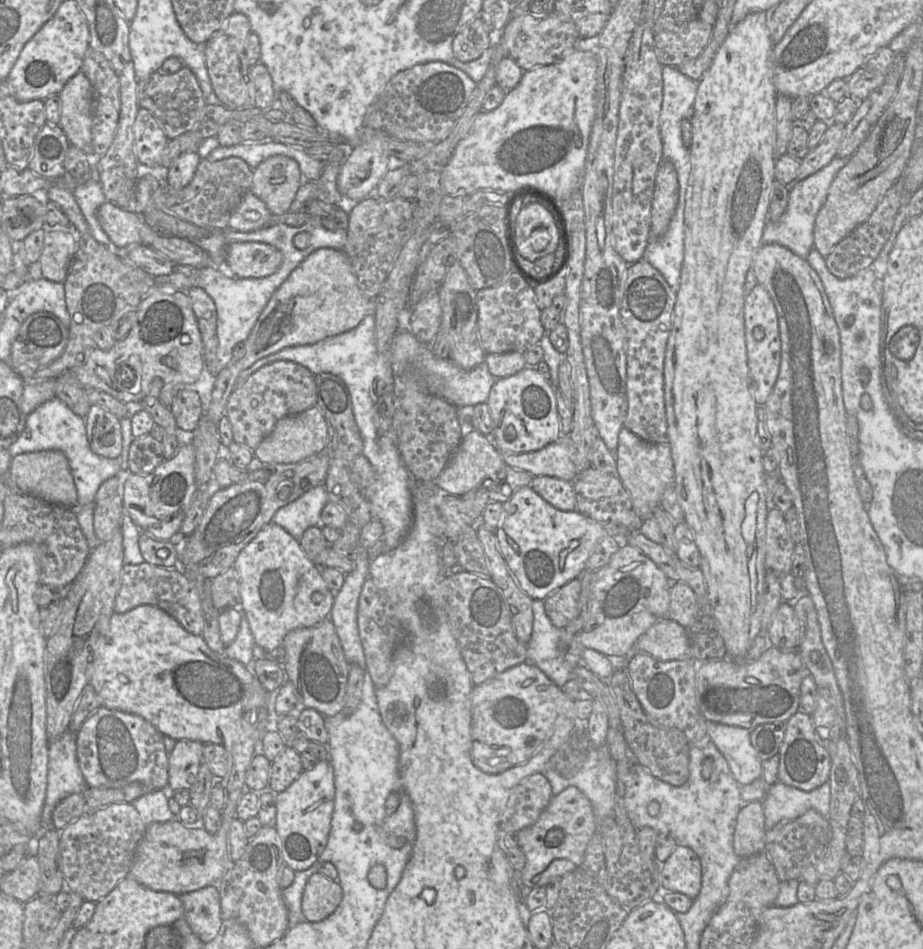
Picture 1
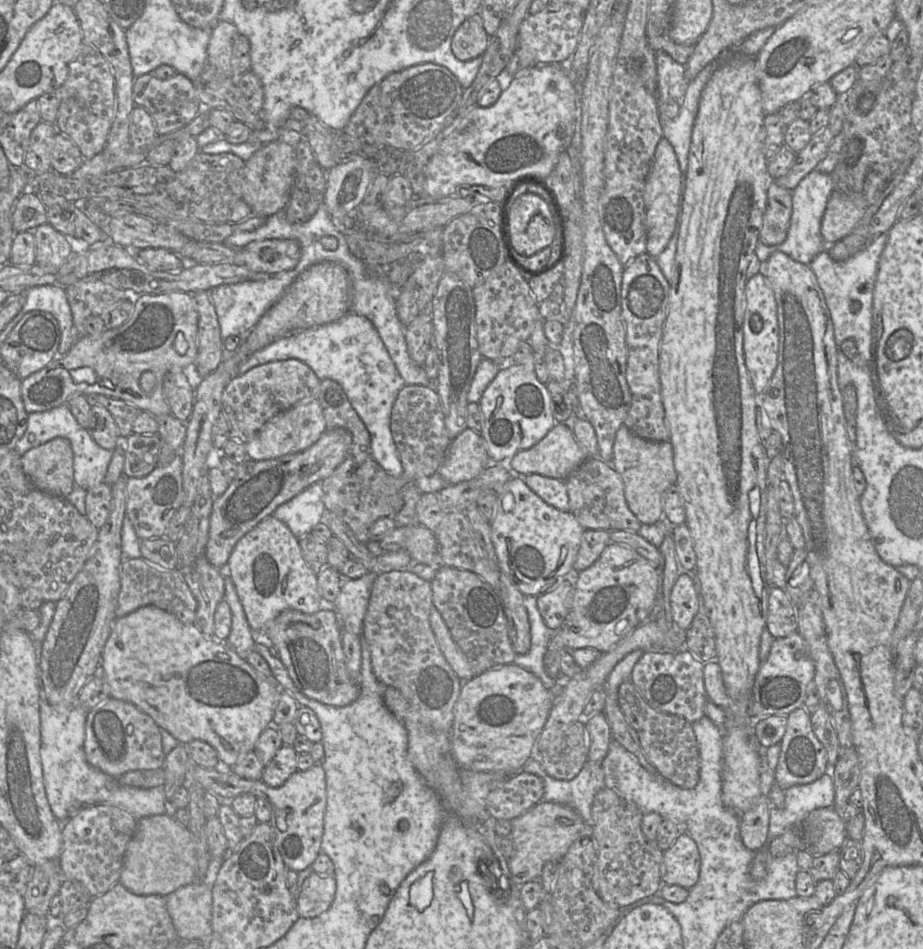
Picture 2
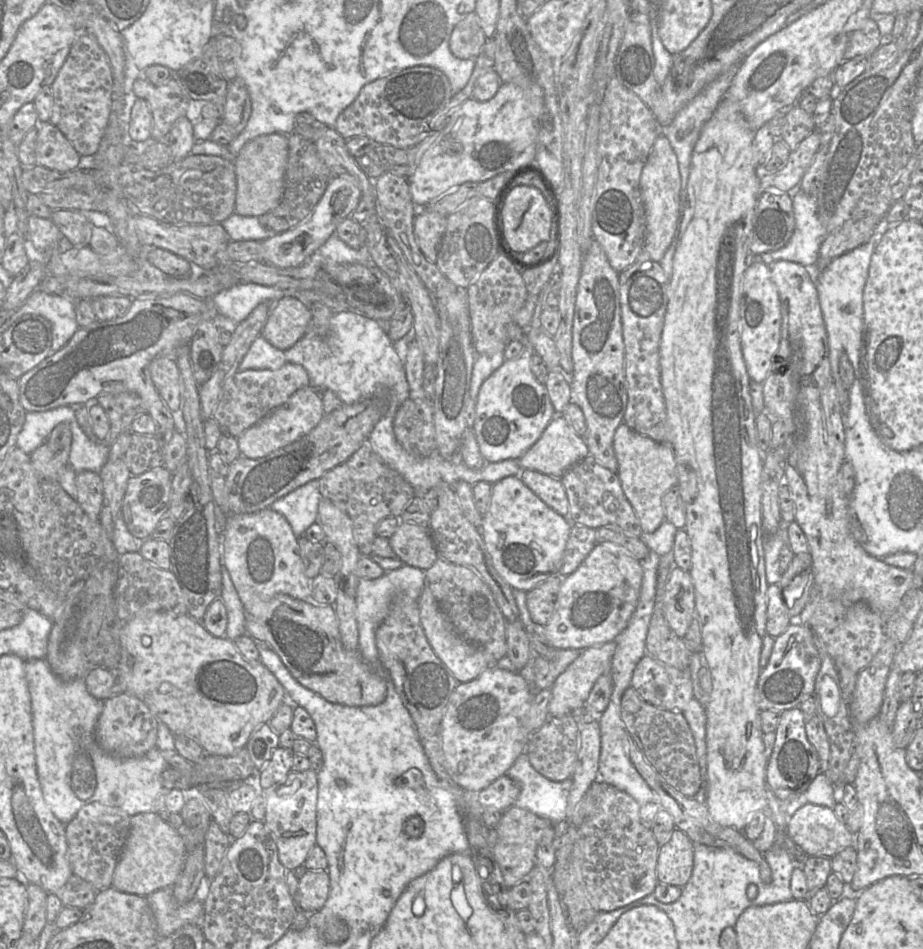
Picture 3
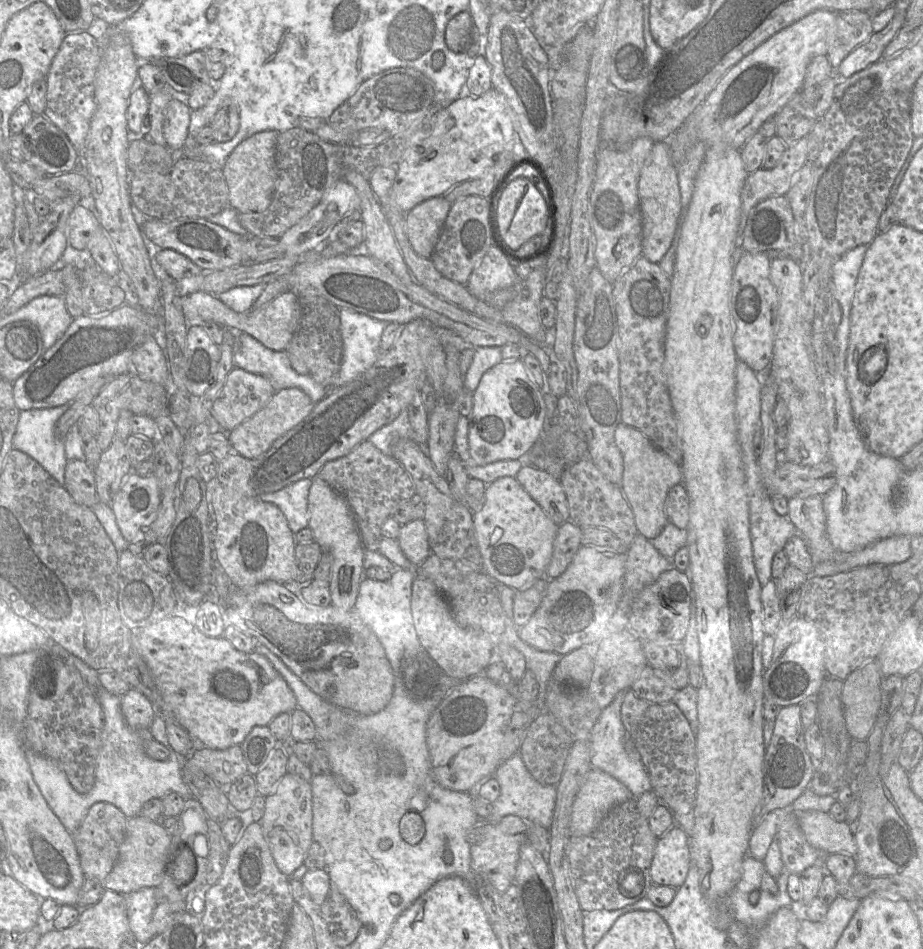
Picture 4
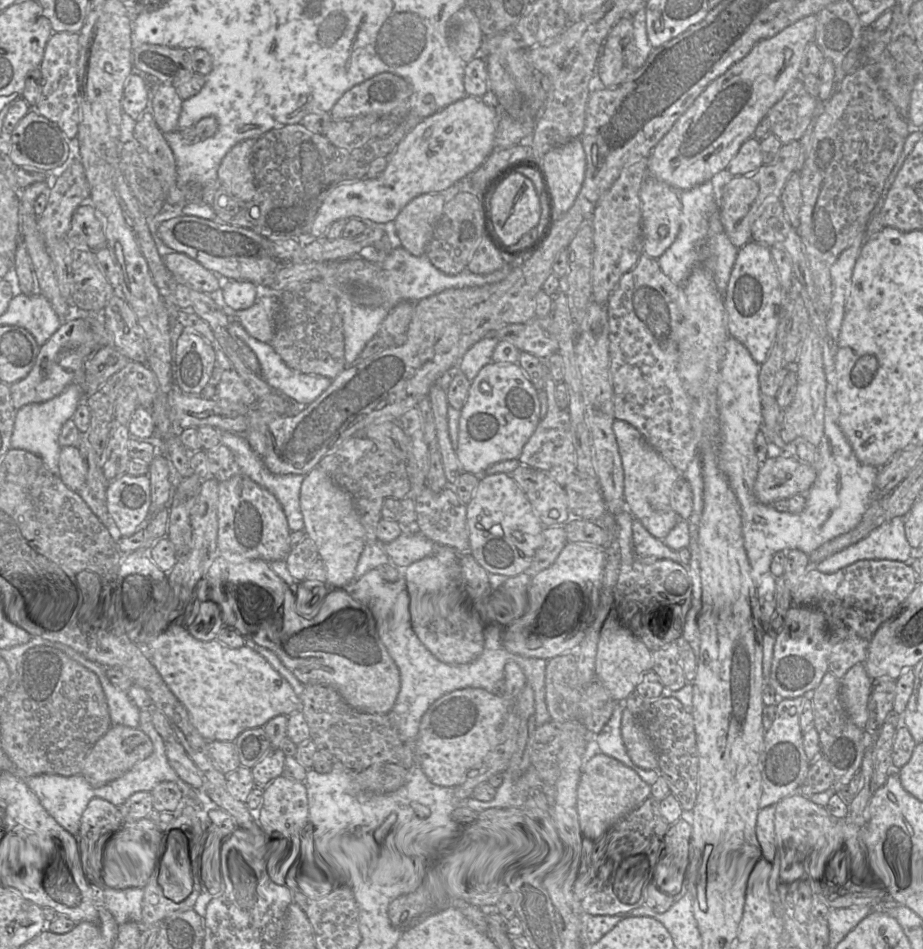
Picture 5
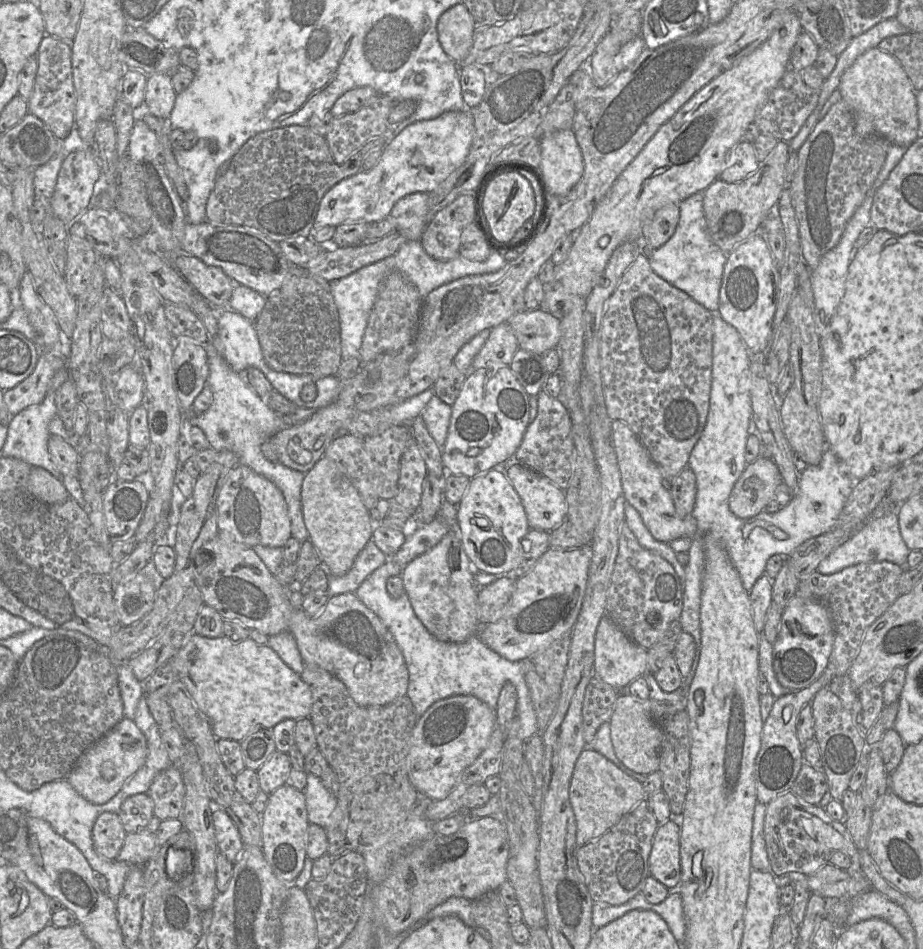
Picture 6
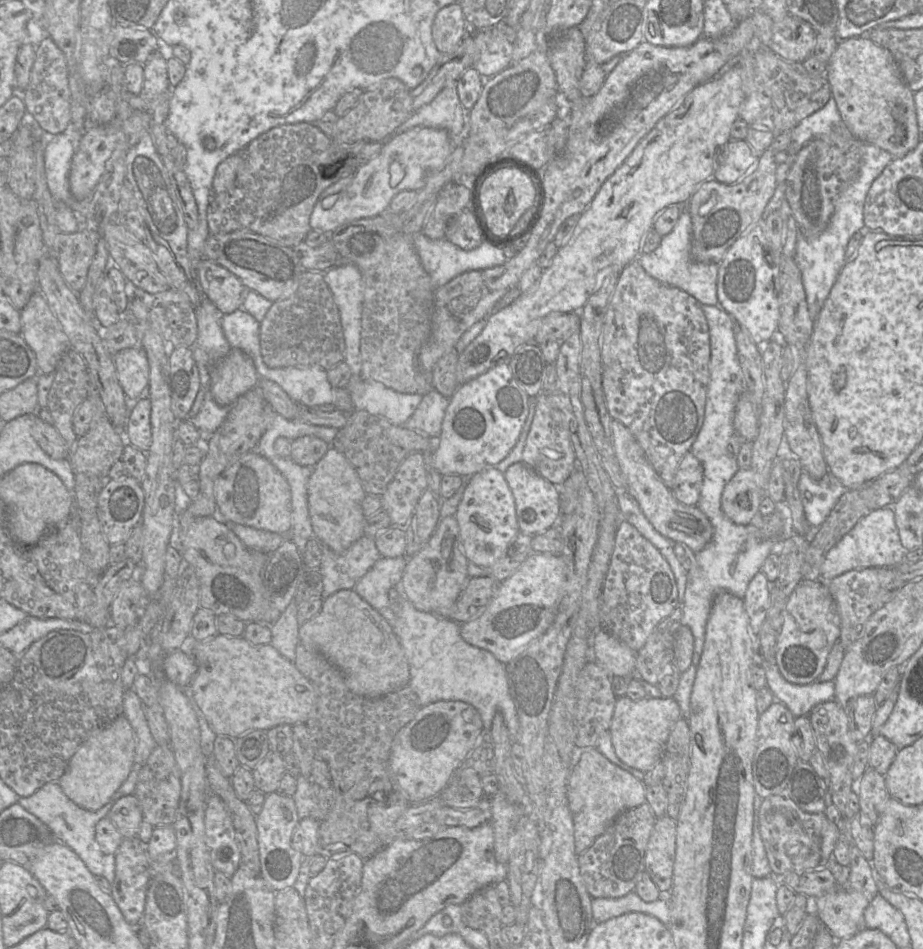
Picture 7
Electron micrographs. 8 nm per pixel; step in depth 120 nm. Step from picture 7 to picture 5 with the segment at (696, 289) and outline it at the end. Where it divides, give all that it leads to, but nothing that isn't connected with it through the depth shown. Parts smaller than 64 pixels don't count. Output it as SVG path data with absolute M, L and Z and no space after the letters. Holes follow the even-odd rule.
M711 180L688 190L678 191L682 205L679 232L670 247L657 259L662 272L673 283L683 286L692 270L698 266L707 268L713 276L718 291L724 295L738 249L725 232L709 233L709 218L719 210L714 198Z

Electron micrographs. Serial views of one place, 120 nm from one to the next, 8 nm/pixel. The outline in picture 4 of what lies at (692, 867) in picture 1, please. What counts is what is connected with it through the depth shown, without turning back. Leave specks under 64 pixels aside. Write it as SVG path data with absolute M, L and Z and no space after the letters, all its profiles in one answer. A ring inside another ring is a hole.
M678 825L658 838L651 863L653 884L679 888L691 864L689 837Z

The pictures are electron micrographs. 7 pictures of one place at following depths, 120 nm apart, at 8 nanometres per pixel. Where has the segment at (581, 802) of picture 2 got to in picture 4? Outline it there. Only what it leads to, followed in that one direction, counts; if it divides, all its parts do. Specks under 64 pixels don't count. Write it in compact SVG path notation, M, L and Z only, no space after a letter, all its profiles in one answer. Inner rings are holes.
M514 754L504 761L495 771L494 777L497 779L500 785L500 795L492 803L493 810L491 814L486 818L479 818L483 821L488 822L499 822L504 816L515 815L525 821L532 821L540 825L541 827L549 830L552 825L554 808L556 804L557 788L554 785L542 785L537 780L533 778L530 772L527 770L521 756L519 754Z

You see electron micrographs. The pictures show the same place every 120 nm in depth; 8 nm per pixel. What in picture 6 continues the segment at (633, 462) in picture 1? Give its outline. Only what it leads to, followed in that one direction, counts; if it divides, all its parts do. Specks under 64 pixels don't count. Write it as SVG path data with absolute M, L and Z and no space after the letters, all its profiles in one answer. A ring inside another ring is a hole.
M612 420L612 444L614 446L621 475L624 496L640 514L652 536L662 542L688 537L697 532L697 521L691 515L677 512L668 484L660 467L652 460L644 445L632 429L621 420Z

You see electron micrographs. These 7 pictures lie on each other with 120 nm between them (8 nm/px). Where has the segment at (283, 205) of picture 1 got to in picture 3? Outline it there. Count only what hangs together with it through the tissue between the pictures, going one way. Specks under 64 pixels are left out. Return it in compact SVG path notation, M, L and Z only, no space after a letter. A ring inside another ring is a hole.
M271 133L249 141L233 160L237 175L235 213L241 216L259 217L278 206L285 186L288 159L288 135Z

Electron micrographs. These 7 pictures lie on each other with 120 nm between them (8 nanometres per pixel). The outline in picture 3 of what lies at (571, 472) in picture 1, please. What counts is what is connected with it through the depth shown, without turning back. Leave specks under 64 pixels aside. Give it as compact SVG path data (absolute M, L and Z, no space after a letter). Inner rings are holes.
M556 414L541 437L519 458L522 469L561 478L573 465L589 455L583 437Z

